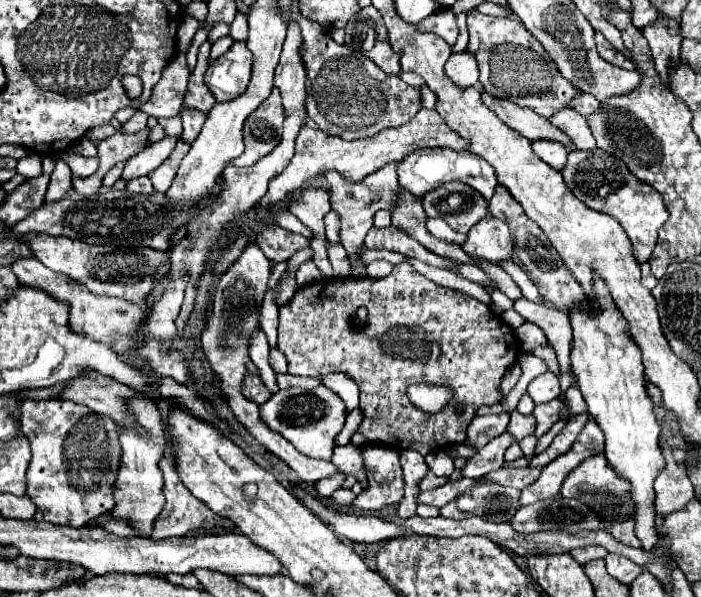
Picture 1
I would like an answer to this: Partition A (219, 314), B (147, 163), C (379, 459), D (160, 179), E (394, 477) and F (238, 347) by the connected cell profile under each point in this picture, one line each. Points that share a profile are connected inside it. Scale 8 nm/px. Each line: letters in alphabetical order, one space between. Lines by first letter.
A F
B
C E
D

